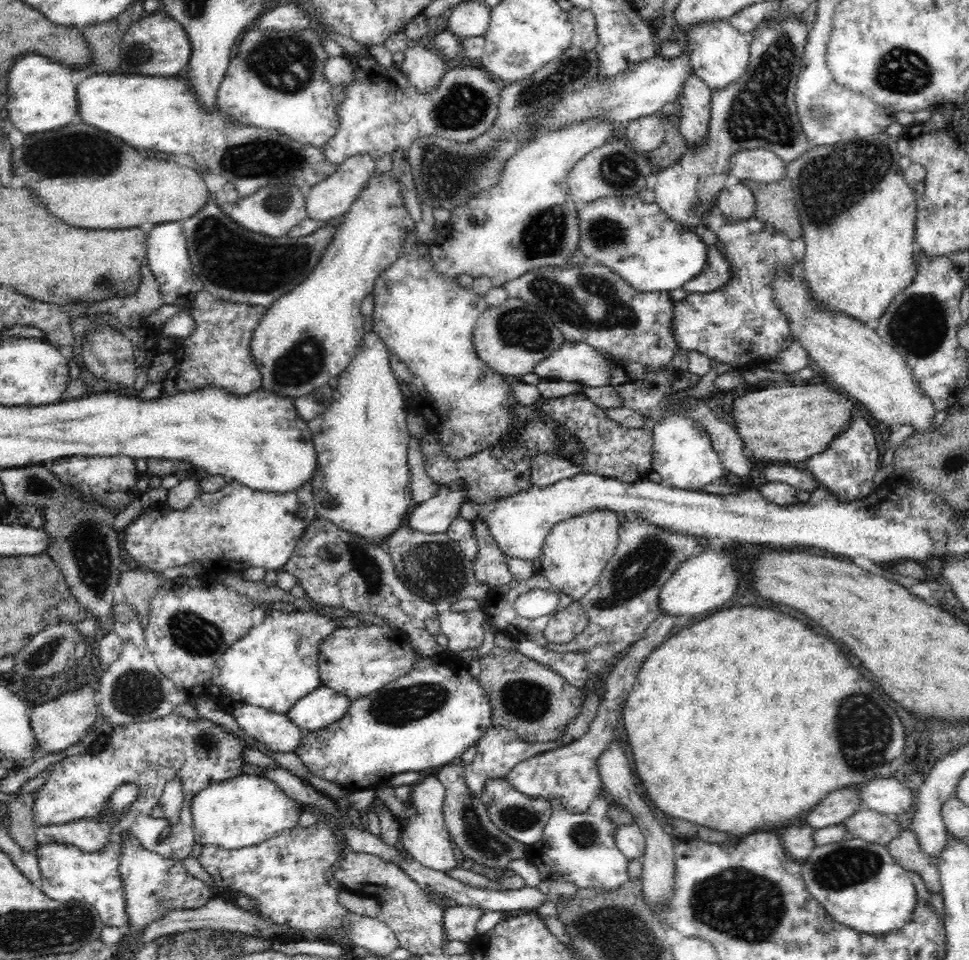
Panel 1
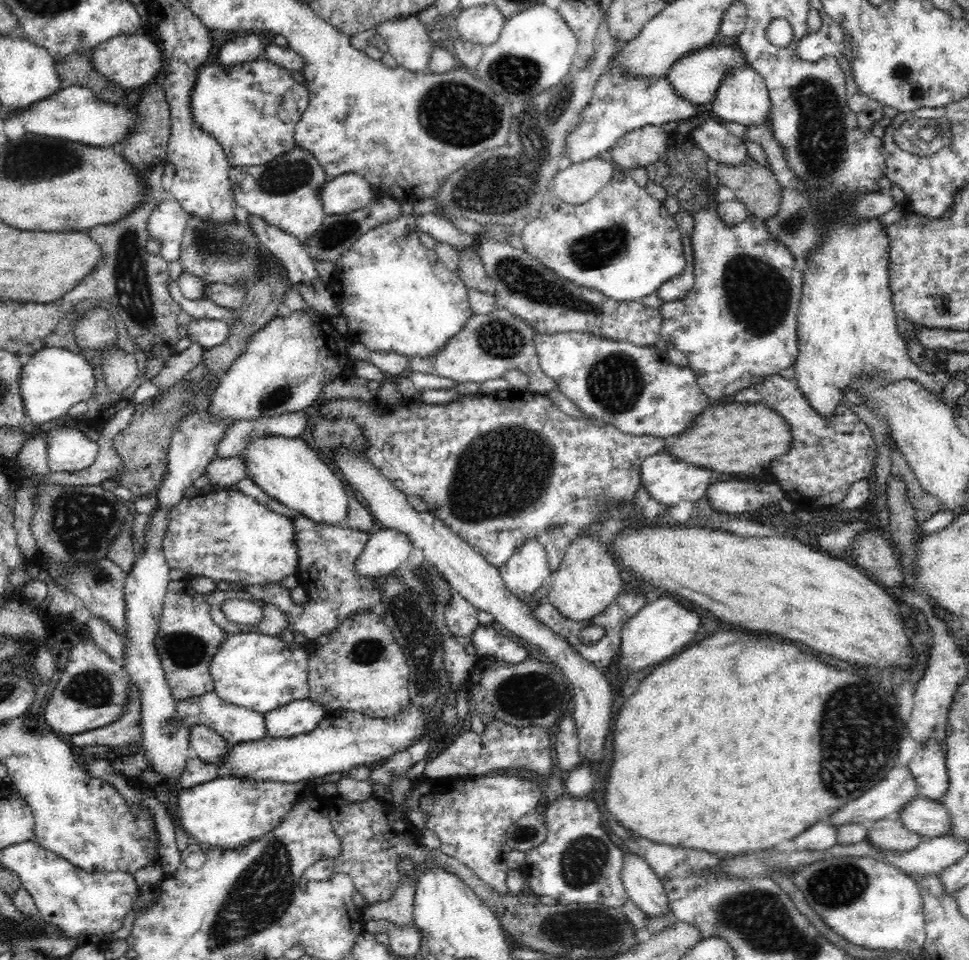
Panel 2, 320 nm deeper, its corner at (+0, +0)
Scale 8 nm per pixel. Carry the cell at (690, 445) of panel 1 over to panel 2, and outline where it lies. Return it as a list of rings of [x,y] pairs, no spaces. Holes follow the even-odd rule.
[[[661,451],[660,453],[649,455],[641,464],[641,485],[646,488],[651,498],[658,502],[668,504],[680,504],[680,502],[697,502],[705,496],[708,488],[712,486],[716,473],[710,467],[696,466],[694,463],[688,463],[678,459],[670,451]]]

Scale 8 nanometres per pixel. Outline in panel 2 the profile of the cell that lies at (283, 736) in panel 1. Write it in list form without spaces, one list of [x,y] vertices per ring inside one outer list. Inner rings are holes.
[[[212,690],[206,694],[200,694],[195,700],[186,700],[176,706],[177,713],[186,726],[206,725],[225,738],[230,745],[240,745],[248,741],[259,741],[267,736],[267,725],[265,714],[254,710],[248,710],[241,706],[229,705],[220,700],[220,697]]]

